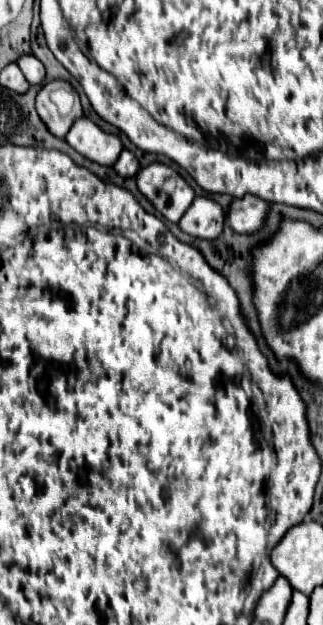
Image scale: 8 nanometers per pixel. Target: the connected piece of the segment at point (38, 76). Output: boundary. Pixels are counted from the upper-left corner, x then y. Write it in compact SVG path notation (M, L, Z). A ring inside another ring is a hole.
M33 54L19 56L17 64L19 64L23 76L29 80L29 84L41 84L45 80L45 66Z

